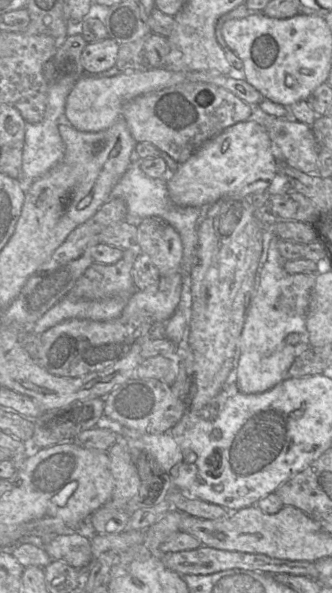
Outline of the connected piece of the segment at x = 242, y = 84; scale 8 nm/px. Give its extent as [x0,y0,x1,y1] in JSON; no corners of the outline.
[64,68,265,131]

